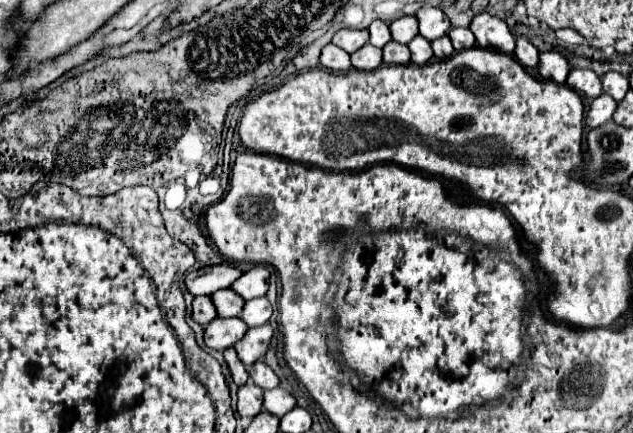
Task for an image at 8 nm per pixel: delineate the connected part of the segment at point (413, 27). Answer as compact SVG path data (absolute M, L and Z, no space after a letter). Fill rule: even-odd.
M403 16L403 18L397 18L395 22L389 24L389 30L391 30L391 38L395 42L403 42L403 44L409 44L417 34L417 18L415 16Z

